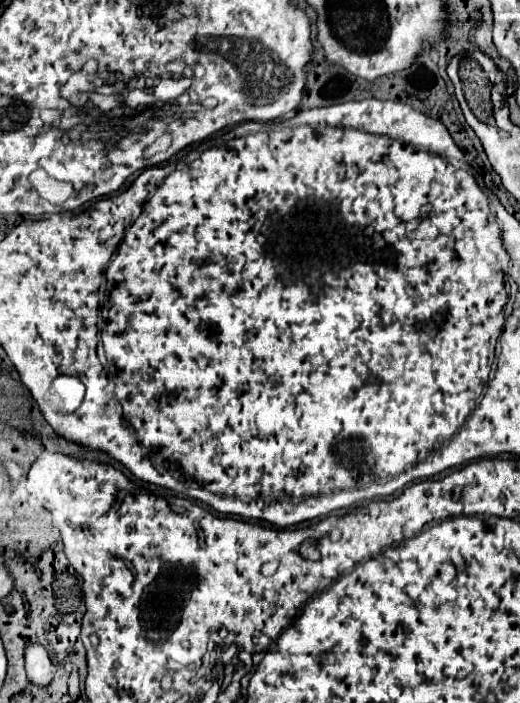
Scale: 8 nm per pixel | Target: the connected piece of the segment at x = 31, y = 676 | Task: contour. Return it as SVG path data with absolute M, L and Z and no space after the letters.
M33 643L25 649L25 671L27 671L27 679L37 687L47 687L51 683L55 675L55 667L43 645Z

